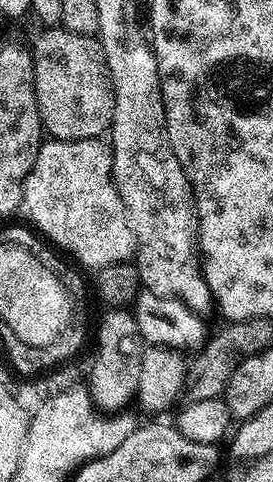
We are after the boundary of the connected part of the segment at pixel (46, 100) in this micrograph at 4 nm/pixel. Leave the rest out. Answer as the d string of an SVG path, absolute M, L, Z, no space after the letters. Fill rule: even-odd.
M45 27L40 32L31 44L31 52L42 130L54 141L104 138L113 124L113 85L105 70L100 40L60 27Z

